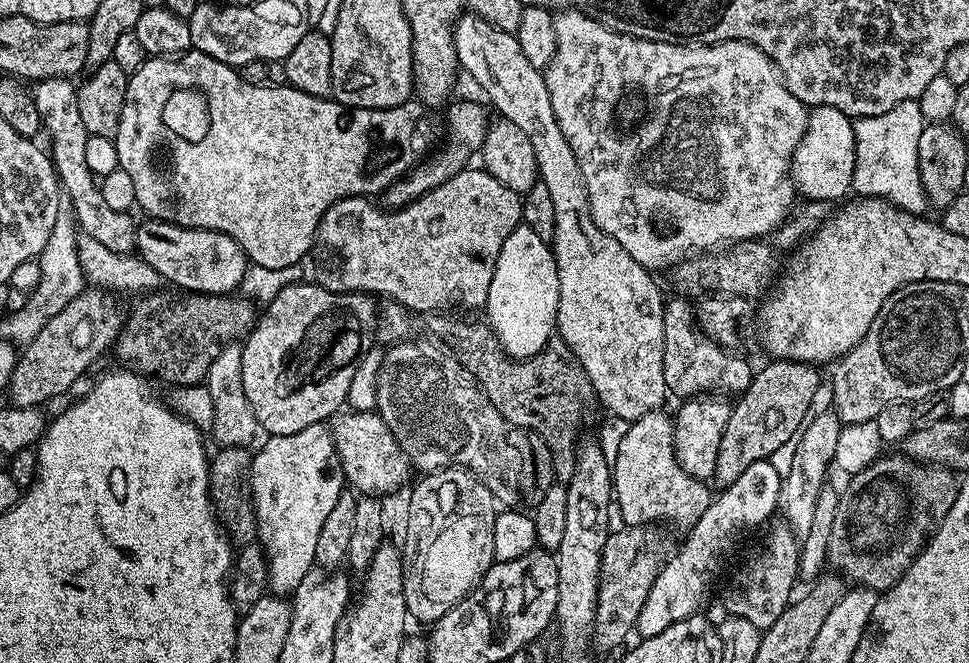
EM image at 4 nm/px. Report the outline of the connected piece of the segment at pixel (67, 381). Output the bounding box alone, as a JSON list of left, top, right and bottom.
[6,287,126,408]

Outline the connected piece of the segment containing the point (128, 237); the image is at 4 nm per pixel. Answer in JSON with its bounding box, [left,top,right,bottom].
[31,76,137,253]

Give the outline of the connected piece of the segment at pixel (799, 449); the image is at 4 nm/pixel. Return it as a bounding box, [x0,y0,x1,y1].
[779,411,842,538]

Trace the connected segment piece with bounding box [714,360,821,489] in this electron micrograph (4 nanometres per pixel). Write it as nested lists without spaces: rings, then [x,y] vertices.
[[[772,360],[752,377],[750,386],[732,404],[730,422],[722,430],[722,443],[718,445],[718,466],[714,466],[715,483],[728,488],[741,474],[759,460],[769,459],[778,446],[786,446],[797,439],[802,425],[809,419],[808,407],[820,388],[819,367],[794,362]]]

